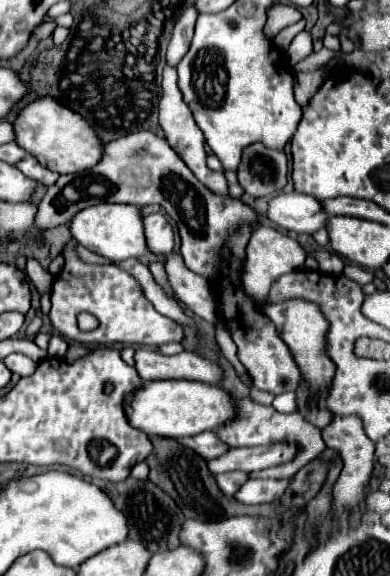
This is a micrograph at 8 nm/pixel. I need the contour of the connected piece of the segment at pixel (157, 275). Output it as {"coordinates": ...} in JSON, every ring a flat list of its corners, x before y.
{"coordinates":[[154,262,154,264,150,264,150,270,152,270,152,274,154,274,154,280,172,296,174,294,174,290,170,288,170,284,168,284,168,276,166,276,166,272,164,272,164,264,160,264,160,262]]}

